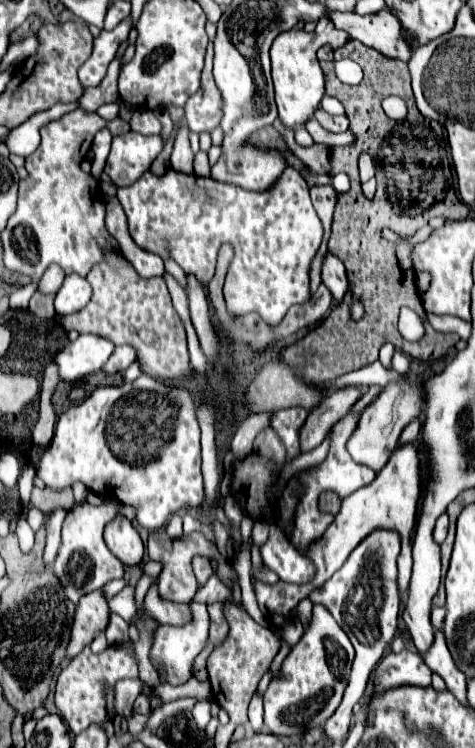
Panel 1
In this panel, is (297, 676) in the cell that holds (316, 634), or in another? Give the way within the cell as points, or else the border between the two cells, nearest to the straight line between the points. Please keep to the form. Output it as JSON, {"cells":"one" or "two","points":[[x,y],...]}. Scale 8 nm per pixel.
{"cells":"one","points":[[309,651]]}

